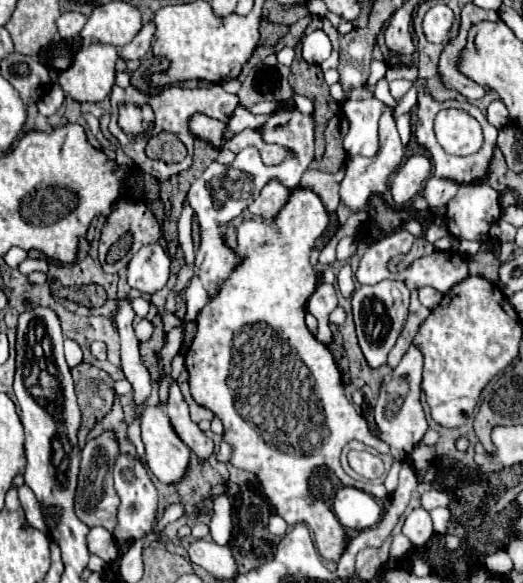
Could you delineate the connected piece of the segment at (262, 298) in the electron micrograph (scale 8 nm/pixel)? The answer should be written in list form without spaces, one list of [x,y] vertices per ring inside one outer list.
[[[306,187],[290,191],[286,205],[272,219],[272,223],[250,219],[238,227],[236,251],[242,255],[242,259],[228,275],[230,279],[226,279],[226,283],[222,283],[220,289],[200,309],[196,317],[198,331],[186,353],[186,369],[190,375],[190,393],[194,401],[202,407],[208,407],[224,423],[224,441],[232,447],[230,463],[234,467],[252,471],[260,479],[260,487],[276,507],[278,515],[282,515],[288,525],[306,523],[306,527],[314,533],[320,555],[338,563],[348,547],[348,535],[344,527],[340,527],[324,497],[312,491],[310,479],[316,477],[318,471],[326,469],[332,471],[342,485],[362,489],[376,499],[386,499],[388,493],[384,485],[364,485],[344,473],[340,465],[340,451],[352,439],[358,439],[380,453],[388,453],[388,447],[370,433],[362,413],[346,399],[340,369],[336,369],[330,349],[322,345],[304,323],[306,301],[318,283],[318,277],[310,265],[310,253],[326,227],[328,211],[320,197]]]

